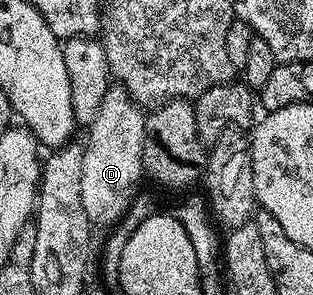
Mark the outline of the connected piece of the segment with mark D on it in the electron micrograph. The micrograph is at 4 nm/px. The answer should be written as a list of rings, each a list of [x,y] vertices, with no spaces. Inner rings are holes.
[[[114,84],[104,96],[104,104],[100,104],[100,116],[92,120],[85,134],[80,168],[80,200],[84,200],[84,212],[91,227],[110,228],[121,221],[140,193],[138,181],[144,178],[142,157],[146,114],[125,86]]]

